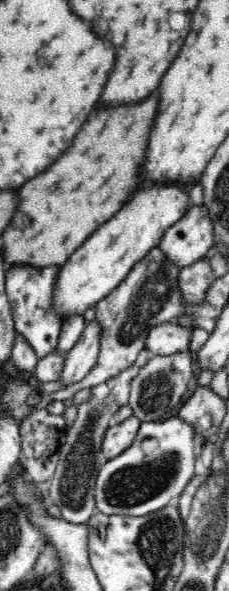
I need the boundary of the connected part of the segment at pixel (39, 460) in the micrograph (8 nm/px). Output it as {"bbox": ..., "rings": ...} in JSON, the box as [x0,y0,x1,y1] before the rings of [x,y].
{"bbox":[18,408,66,485],"rings":[[[47,408],[34,409],[20,423],[21,452],[18,463],[23,462],[24,469],[31,475],[33,482],[47,485],[58,463],[61,448],[66,442],[65,419],[63,415],[51,414]]]}

